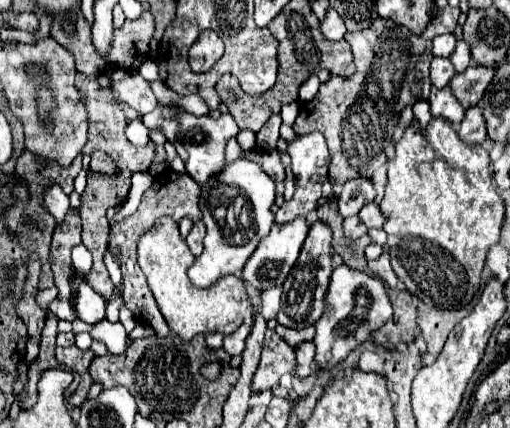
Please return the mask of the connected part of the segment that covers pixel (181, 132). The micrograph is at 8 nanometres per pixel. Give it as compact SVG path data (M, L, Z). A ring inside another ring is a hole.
M158 105L156 111L152 111L152 113L142 117L142 123L148 129L154 129L154 127L162 127L164 129L166 139L170 143L174 143L178 155L182 157L182 161L186 165L186 171L190 173L190 177L196 183L206 183L210 177L218 175L224 169L224 147L226 147L228 139L236 137L238 131L240 131L240 127L236 125L234 117L230 113L222 113L220 121L218 121L218 119L210 119L210 117L196 117L196 115L190 115L184 109L180 109L180 115L176 119L166 121L166 119L160 117L162 109L164 109L164 105Z

